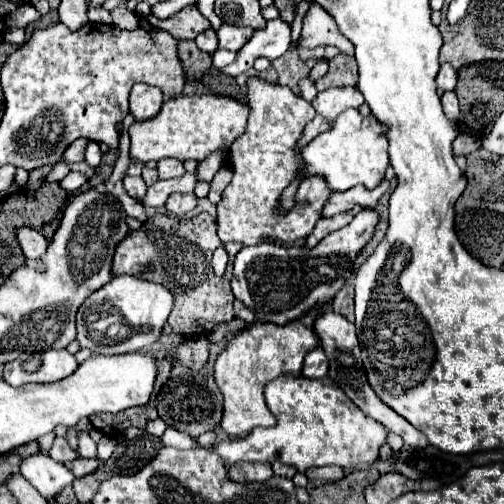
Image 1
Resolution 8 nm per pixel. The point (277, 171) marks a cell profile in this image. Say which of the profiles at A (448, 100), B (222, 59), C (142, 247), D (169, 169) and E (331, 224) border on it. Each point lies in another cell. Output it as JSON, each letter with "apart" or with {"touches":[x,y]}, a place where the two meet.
{"A":"apart","B":"apart","C":{"touches":[221,240]},"D":"apart","E":{"touches":[313,228]}}

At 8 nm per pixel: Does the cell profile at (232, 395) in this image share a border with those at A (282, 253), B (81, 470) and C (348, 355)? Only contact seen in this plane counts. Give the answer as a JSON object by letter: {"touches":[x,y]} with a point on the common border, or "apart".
{"A":{"touches":[290,321]},"B":"apart","C":{"touches":[315,328]}}

